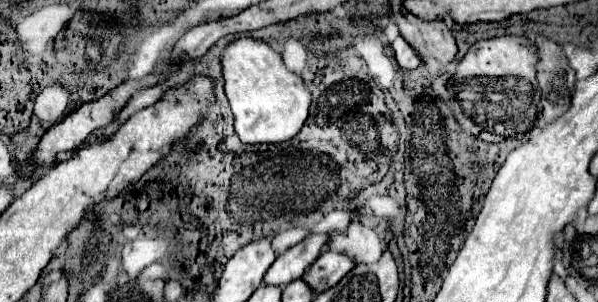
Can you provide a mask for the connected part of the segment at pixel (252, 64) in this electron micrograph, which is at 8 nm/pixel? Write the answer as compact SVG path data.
M251 37L231 41L221 55L225 95L235 115L235 131L243 143L281 143L303 127L311 105L311 93L303 79L291 73L281 55L269 43Z

